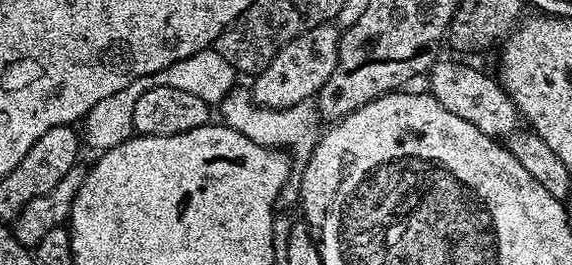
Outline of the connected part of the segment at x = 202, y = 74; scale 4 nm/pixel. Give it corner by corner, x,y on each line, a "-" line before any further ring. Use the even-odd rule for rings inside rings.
210,47
197,54
189,54
189,58
181,58
173,62
173,66
157,74
137,78
132,84
125,86
125,90
117,90
117,94
109,94
109,98
97,102
97,105
86,113
81,124
81,138
84,145
100,153
125,142
133,135
131,127
133,102
137,102
137,98
141,98
145,90
153,90
153,86
166,84
173,86
173,90
189,90
189,94
197,94
197,98
201,98
208,106
217,106
225,98
225,94
237,84
237,73
233,66
229,66
229,62
225,62
225,58
221,58
221,54
215,52
214,47

